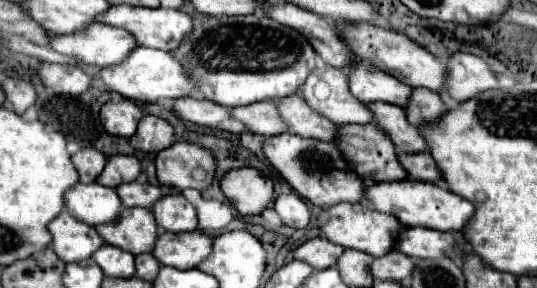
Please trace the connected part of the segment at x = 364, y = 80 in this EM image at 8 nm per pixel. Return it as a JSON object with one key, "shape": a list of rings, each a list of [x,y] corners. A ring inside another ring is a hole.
{"shape":[[[361,61],[349,65],[347,81],[349,81],[349,91],[363,103],[385,101],[403,107],[411,95],[411,87],[399,83],[389,73]]]}

